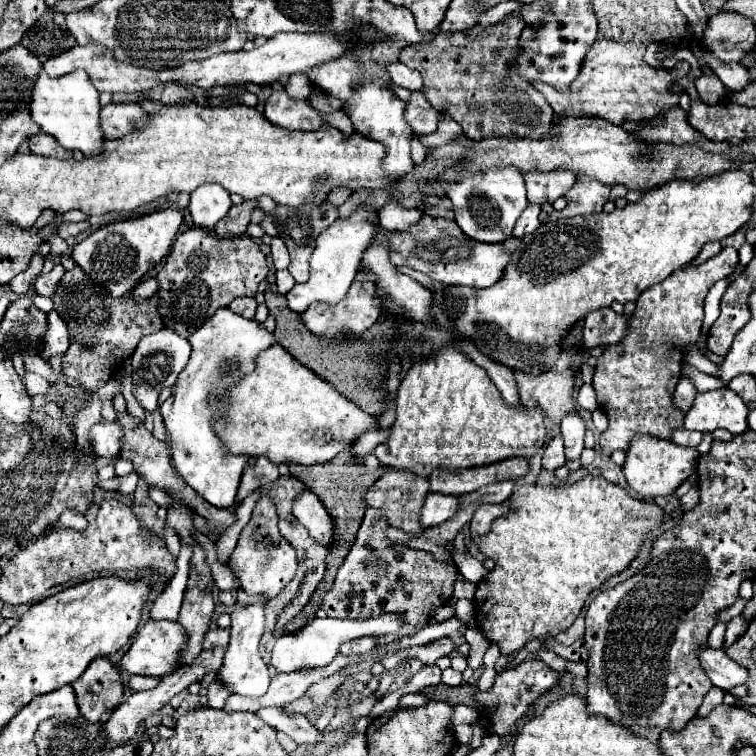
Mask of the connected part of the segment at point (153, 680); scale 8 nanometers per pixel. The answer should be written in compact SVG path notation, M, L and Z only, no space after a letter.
M134 675L130 677L130 687L134 691L144 691L144 689L152 689L158 685L158 677L140 677L140 675Z

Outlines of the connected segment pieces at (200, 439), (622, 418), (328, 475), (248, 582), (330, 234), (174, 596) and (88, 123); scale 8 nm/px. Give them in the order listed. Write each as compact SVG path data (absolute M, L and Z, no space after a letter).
M224 307L198 327L188 341L192 345L190 361L180 371L172 395L158 409L166 425L166 443L172 449L172 465L182 479L211 505L230 508L236 501L240 477L250 457L230 453L230 449L218 439L210 425L216 415L208 407L208 397L212 393L222 397L228 387L240 383L240 379L254 369L258 353L274 345L274 334L255 319L246 319Z
M724 247L716 257L710 257L700 265L680 267L670 279L646 289L638 297L626 337L616 345L604 347L592 381L600 409L610 415L610 425L600 435L600 447L606 455L612 455L616 449L628 451L630 441L636 435L670 439L674 429L684 427L684 413L672 405L672 395L682 369L682 347L696 343L700 335L708 289L716 281L730 277L736 265L738 251L734 247Z
M350 447L344 449L336 459L332 459L332 461L328 461L324 465L310 465L310 467L306 467L306 465L290 465L290 473L296 479L300 479L312 493L316 493L318 499L322 501L322 505L326 507L326 511L332 515L332 519L334 519L334 547L330 547L328 555L326 555L326 575L324 575L324 579L320 581L320 585L312 593L310 601L306 603L306 607L290 623L286 623L286 627L284 627L286 633L296 633L298 629L306 627L316 617L316 611L320 609L322 597L332 587L336 571L342 565L342 561L346 559L346 555L348 555L348 551L350 551L350 547L352 547L352 543L356 539L356 531L360 529L360 523L362 523L362 517L364 517L364 511L366 511L364 495L370 489L370 485L380 475L384 475L384 471L386 471L386 467L368 469L366 465L354 461L352 455L350 455Z
M260 497L256 501L248 525L242 529L236 549L228 557L228 567L240 581L240 589L244 589L248 595L262 595L268 599L274 599L294 579L298 567L296 551L278 531L278 515L272 499Z
M370 207L364 209L356 209L352 213L352 217L344 219L336 219L326 231L322 231L316 239L316 249L312 253L310 259L310 279L302 285L294 285L286 299L288 299L288 307L294 313L306 311L306 307L310 307L312 303L320 301L326 305L334 305L340 303L348 291L348 287L354 281L354 275L360 267L360 257L362 251L366 251L366 247L370 245L372 237L374 237L374 219L378 217L378 213L374 213Z
M184 545L182 551L180 551L180 557L176 559L176 567L178 567L176 575L166 585L166 591L162 595L158 595L158 599L154 601L154 605L150 609L152 619L170 619L170 621L178 619L178 611L180 611L180 605L182 605L186 579L188 579L190 553L192 553L192 547Z
M44 71L38 75L34 83L32 97L32 119L40 125L44 133L50 133L62 147L78 149L86 157L100 155L104 151L104 133L100 127L100 93L90 83L86 71L74 71L62 77L48 77Z

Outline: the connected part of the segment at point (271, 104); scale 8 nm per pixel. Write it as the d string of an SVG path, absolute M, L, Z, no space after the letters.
M286 91L270 95L264 115L270 123L294 131L314 131L324 125L322 113L318 113L308 101L292 101Z

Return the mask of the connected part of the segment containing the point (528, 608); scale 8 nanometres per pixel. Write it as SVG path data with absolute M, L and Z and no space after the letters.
M586 475L582 481L562 487L520 485L518 495L512 495L510 501L512 511L494 519L490 533L476 541L476 547L496 563L496 569L478 583L474 599L474 603L478 603L474 605L476 625L490 643L498 645L502 655L518 651L532 639L554 637L568 629L584 607L588 595L602 587L606 579L630 567L644 537L664 521L664 511L654 501L636 501L622 487L594 475Z

